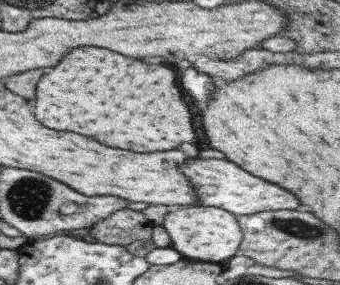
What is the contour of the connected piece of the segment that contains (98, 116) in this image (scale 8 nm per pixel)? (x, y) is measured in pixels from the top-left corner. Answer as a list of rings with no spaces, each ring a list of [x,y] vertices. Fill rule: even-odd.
[[[82,46],[66,54],[58,66],[54,66],[36,88],[36,118],[54,130],[70,130],[88,138],[98,140],[100,144],[112,148],[124,148],[134,152],[158,152],[178,148],[182,142],[194,142],[192,114],[182,100],[178,88],[178,76],[166,66],[150,66],[146,62],[114,54],[112,50],[102,50],[94,46]]]

